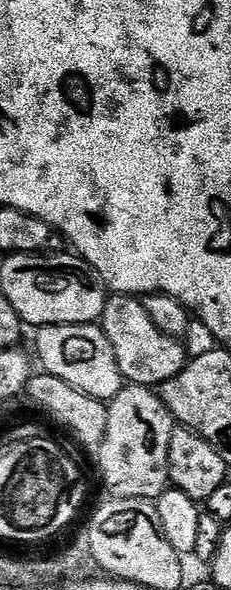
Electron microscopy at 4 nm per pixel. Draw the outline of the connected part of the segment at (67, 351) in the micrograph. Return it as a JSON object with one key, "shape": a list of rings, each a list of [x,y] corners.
{"shape":[[[85,322],[39,326],[33,334],[38,358],[42,361],[41,369],[45,373],[56,376],[64,380],[64,384],[72,384],[72,388],[107,404],[122,390],[124,379],[120,364],[116,364],[116,352],[112,352],[112,344],[108,344],[108,336],[104,336],[101,325]]]}

